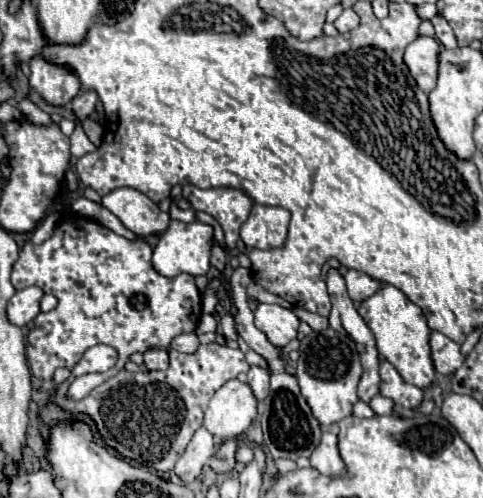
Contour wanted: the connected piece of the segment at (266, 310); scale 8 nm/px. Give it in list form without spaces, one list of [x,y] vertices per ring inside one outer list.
[[[258,304],[258,308],[254,310],[254,318],[256,326],[276,348],[284,348],[298,334],[300,320],[292,310],[278,304]]]

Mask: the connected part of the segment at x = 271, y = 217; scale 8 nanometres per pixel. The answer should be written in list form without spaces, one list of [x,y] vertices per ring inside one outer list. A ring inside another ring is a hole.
[[[254,204],[248,220],[240,228],[240,238],[248,248],[282,248],[286,242],[288,222],[290,212],[286,208]]]

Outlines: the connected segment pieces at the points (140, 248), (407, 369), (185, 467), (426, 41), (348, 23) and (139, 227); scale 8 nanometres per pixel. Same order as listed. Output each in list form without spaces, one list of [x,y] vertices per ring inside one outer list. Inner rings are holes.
[[[80,214],[62,218],[46,242],[38,246],[30,242],[24,244],[12,268],[12,286],[16,290],[38,286],[46,294],[58,298],[58,306],[52,312],[38,314],[34,318],[34,328],[28,334],[26,356],[32,374],[38,378],[52,378],[56,368],[72,370],[82,358],[82,354],[94,344],[108,344],[116,348],[118,362],[114,368],[110,368],[104,374],[80,376],[68,388],[70,400],[82,400],[88,396],[92,388],[96,388],[98,384],[106,382],[110,376],[120,372],[124,362],[134,352],[146,352],[148,348],[168,348],[176,336],[184,332],[194,332],[202,316],[202,298],[194,284],[194,278],[190,274],[178,274],[174,278],[166,278],[154,270],[150,258],[152,258],[152,248],[144,240],[134,240],[134,242],[126,240],[114,234],[110,228],[102,226],[100,222]]]
[[[384,284],[376,294],[372,294],[360,304],[358,314],[364,318],[368,328],[374,332],[380,356],[388,360],[408,384],[414,384],[422,390],[430,388],[432,382],[436,380],[436,372],[434,372],[434,364],[430,358],[430,346],[428,346],[430,328],[426,324],[422,310],[414,302],[410,302],[398,288]]]
[[[198,428],[198,432],[194,434],[192,442],[188,444],[186,452],[180,456],[180,460],[174,466],[174,474],[182,480],[182,482],[194,482],[204,464],[214,456],[214,438],[210,436],[210,432],[206,428]]]
[[[420,36],[418,40],[414,40],[412,44],[406,46],[404,62],[406,62],[410,74],[414,76],[416,84],[424,92],[430,92],[436,88],[438,64],[440,64],[438,54],[440,54],[440,44],[436,38]]]
[[[344,10],[342,14],[340,14],[340,18],[334,22],[334,26],[338,28],[338,32],[342,34],[342,32],[348,32],[348,30],[352,30],[352,28],[356,28],[358,26],[358,22],[360,22],[360,18],[356,16],[356,12],[354,10]]]
[[[116,188],[102,196],[102,206],[106,206],[120,222],[140,234],[162,234],[168,228],[170,214],[162,212],[148,196],[134,188]]]

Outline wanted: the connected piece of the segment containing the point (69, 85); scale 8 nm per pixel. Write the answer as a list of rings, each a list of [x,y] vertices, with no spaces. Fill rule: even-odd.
[[[36,56],[36,58],[30,60],[30,70],[32,70],[32,74],[30,74],[30,86],[32,86],[38,94],[42,94],[42,98],[44,98],[48,104],[52,104],[52,106],[66,106],[66,104],[70,104],[70,100],[80,92],[80,80],[78,80],[78,76],[74,74],[74,70],[70,70],[68,66],[52,64],[52,62],[48,62],[48,60]]]

